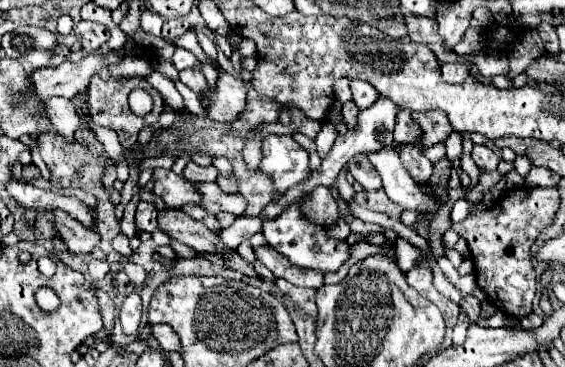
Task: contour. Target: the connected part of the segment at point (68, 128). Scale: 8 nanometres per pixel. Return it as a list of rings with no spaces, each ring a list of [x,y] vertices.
[[[49,98],[45,102],[45,116],[49,116],[57,134],[67,142],[73,140],[73,132],[81,126],[73,102],[67,98]]]

